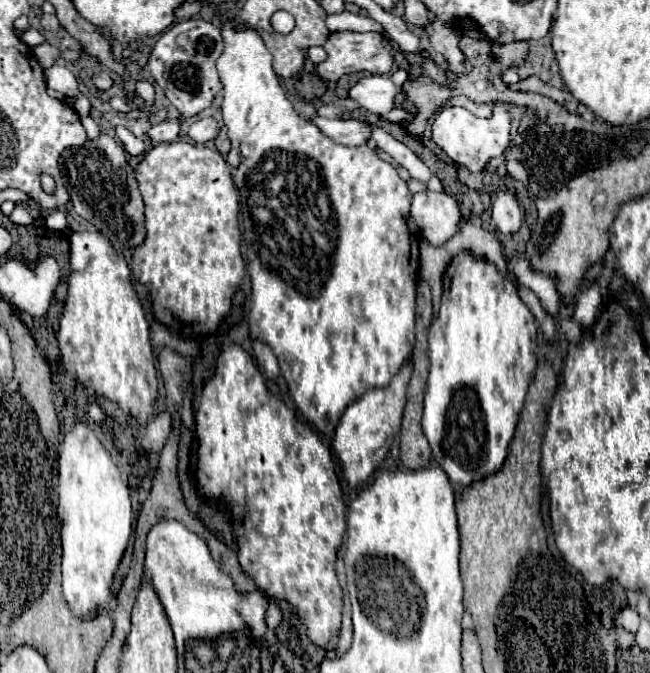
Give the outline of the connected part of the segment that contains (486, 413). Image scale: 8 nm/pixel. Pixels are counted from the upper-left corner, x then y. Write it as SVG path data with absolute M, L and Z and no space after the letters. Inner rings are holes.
M461 252L457 254L445 276L443 276L443 298L441 298L441 310L437 314L437 318L431 322L429 328L429 358L431 358L431 372L429 372L429 382L427 382L427 390L425 390L425 412L423 412L423 432L431 444L433 456L439 462L439 466L447 472L451 484L473 484L477 480L483 480L485 476L491 476L493 472L497 472L503 462L505 456L509 454L509 444L513 440L513 432L521 414L521 408L525 404L525 394L527 388L533 380L533 372L537 368L537 326L535 326L535 316L531 314L531 310L525 306L525 302L519 298L517 294L517 286L511 284L509 280L505 280L505 276L499 274L499 270L487 262L485 258L475 258L469 252Z

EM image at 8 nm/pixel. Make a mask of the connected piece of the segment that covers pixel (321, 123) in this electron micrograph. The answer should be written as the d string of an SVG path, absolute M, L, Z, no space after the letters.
M313 118L313 124L319 126L319 130L329 136L333 142L343 144L343 146L361 146L367 144L367 140L371 138L371 124L363 122L363 120L331 120L331 118Z

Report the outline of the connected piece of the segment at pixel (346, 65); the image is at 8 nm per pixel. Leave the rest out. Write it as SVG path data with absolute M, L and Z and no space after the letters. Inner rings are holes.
M333 32L329 34L327 42L323 44L327 58L317 64L317 74L325 80L325 82L337 82L343 74L351 74L351 72L371 72L371 74L389 74L393 68L393 54L385 48L383 44L383 36L377 32Z

